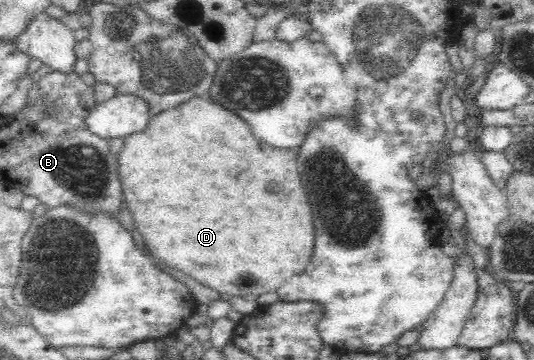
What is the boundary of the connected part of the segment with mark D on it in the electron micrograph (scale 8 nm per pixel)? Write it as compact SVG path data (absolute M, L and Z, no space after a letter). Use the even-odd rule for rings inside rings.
M194 97L183 102L176 108L151 115L148 126L142 132L135 132L123 138L124 145L117 154L117 165L119 178L126 196L126 206L130 208L136 228L144 237L144 243L152 252L152 256L160 260L162 264L182 271L187 277L192 278L205 287L216 290L218 293L225 293L230 296L243 296L256 298L264 292L277 292L280 286L290 276L302 274L304 268L310 262L310 252L314 248L314 228L312 228L312 210L306 198L306 192L302 186L298 186L298 166L296 166L296 154L272 148L258 142L246 122L242 122L236 114L230 114L224 110L222 105L212 102L209 98ZM216 174L224 174L224 186L204 186L204 184L216 184Z

